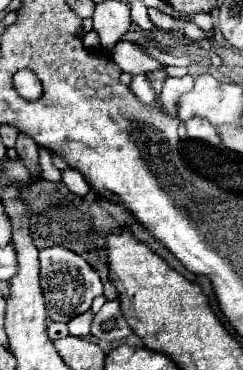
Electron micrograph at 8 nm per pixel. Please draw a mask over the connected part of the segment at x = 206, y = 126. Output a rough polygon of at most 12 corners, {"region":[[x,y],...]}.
{"region":[[202,117],[184,123],[188,137],[220,143],[218,131]]}

